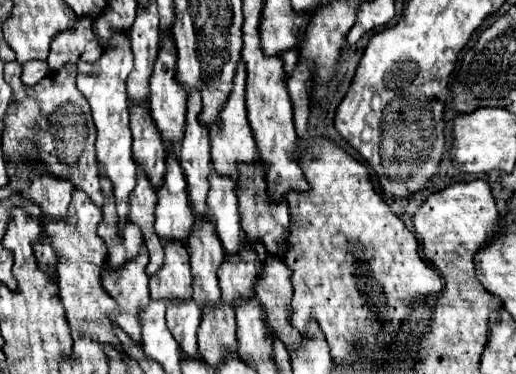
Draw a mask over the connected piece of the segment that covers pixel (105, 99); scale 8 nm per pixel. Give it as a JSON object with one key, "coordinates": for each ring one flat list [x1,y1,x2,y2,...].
{"coordinates":[[115,35,111,47,103,51,95,63,79,63,77,67,77,89,85,95,91,105,93,123,97,127,97,165,99,173,111,181,113,195,119,213,119,235,123,235,129,219,129,195,135,189,137,167,131,163,131,129,129,129,129,103,127,103,127,77,133,71,133,55,127,35]]}

